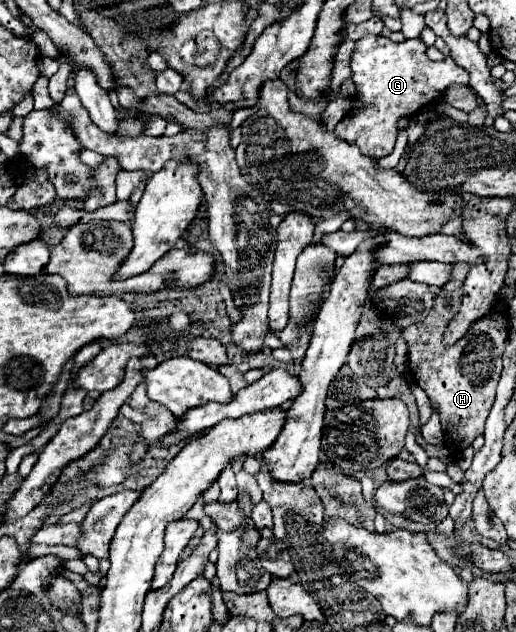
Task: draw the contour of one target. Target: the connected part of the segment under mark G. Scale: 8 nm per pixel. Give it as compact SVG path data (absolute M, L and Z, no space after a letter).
M368 35L356 41L352 53L352 81L358 87L348 115L336 125L338 137L360 147L368 157L380 159L392 153L396 143L396 121L400 117L414 115L420 107L432 105L444 95L448 85L468 85L466 71L454 63L452 57L442 61L430 61L426 57L427 46L420 38L394 43L382 35Z

